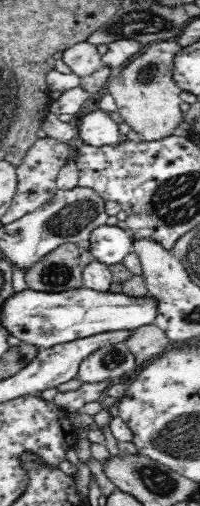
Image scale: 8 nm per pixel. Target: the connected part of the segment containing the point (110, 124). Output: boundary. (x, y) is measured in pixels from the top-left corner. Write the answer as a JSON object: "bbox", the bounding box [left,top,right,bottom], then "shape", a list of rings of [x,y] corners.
{"bbox":[78,109,119,147],"shape":[[[98,109],[87,114],[78,124],[78,142],[94,147],[113,145],[119,138],[119,125],[110,114]]]}

